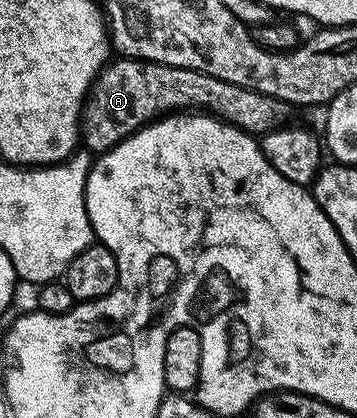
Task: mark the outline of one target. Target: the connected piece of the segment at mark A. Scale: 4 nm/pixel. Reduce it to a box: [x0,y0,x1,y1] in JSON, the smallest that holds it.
[81,58,289,154]

